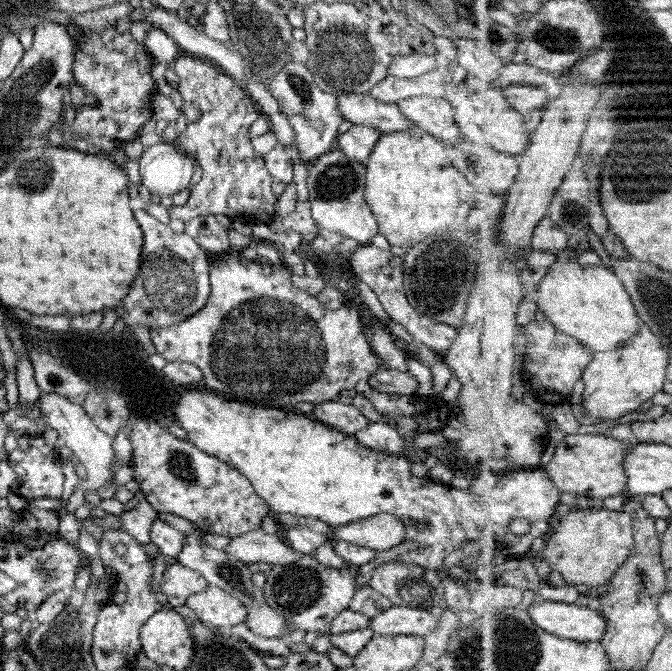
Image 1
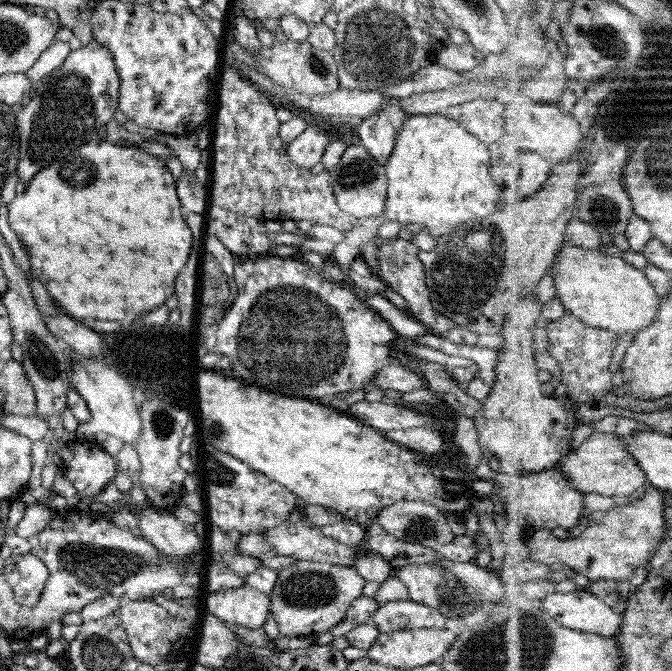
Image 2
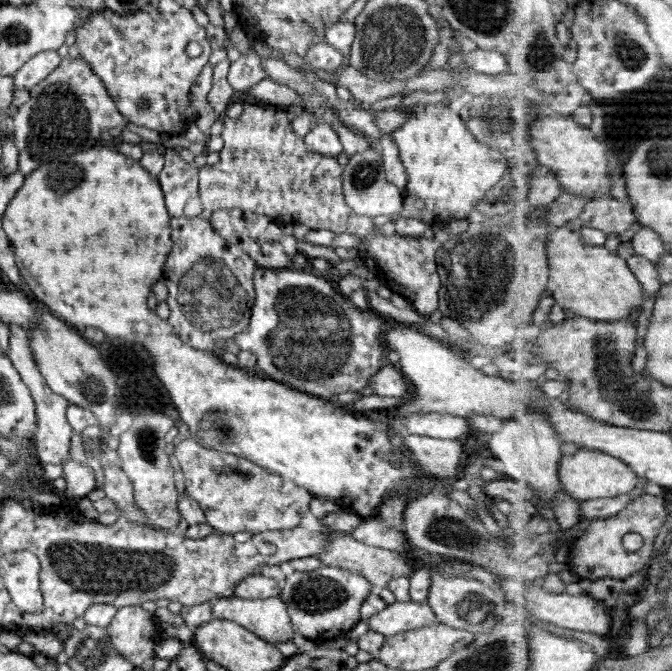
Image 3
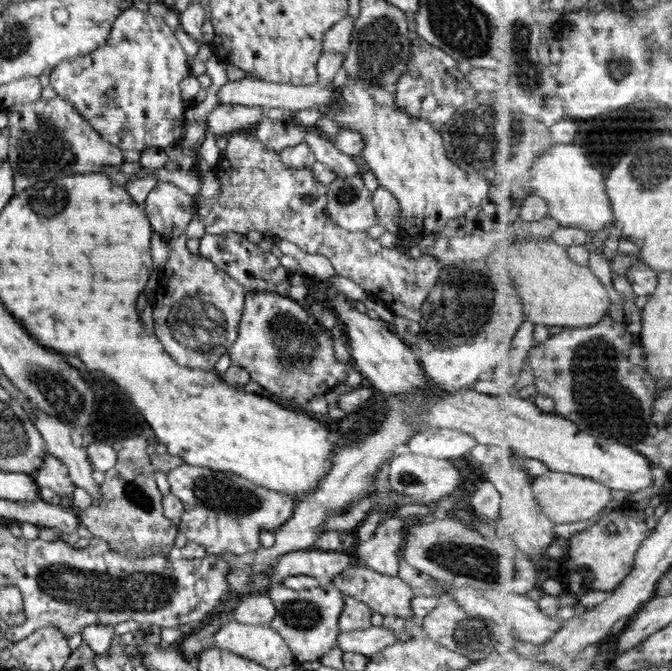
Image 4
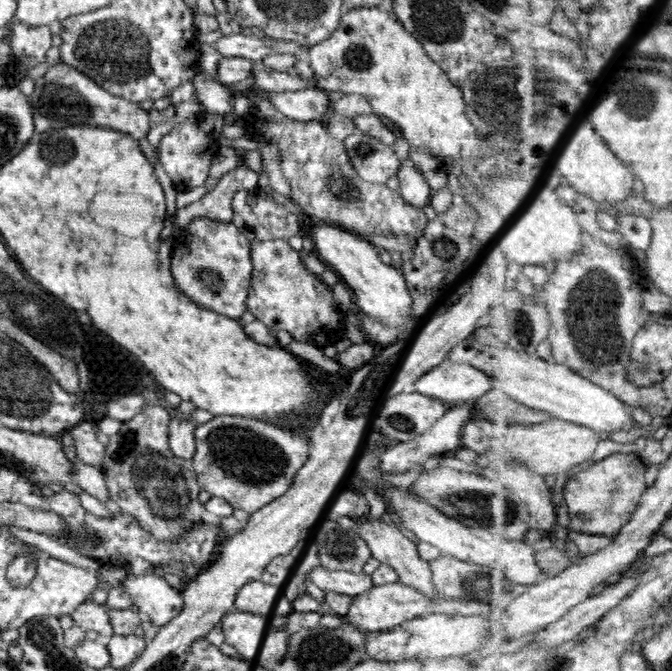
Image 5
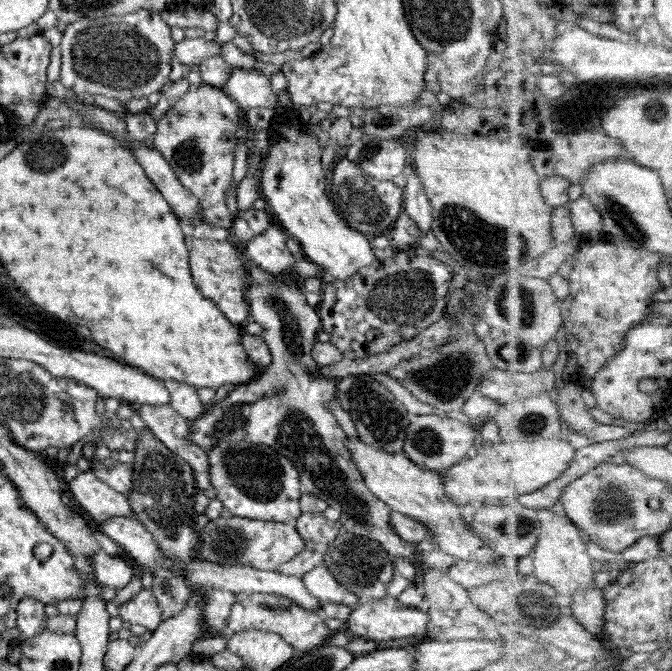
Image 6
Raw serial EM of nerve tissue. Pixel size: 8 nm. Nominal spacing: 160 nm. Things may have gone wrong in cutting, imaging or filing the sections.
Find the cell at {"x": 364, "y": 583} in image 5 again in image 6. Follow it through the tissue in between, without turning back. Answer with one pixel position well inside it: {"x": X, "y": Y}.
{"x": 322, "y": 584}

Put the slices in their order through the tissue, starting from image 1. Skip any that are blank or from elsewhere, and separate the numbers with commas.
1, 2, 3, 4, 5, 6

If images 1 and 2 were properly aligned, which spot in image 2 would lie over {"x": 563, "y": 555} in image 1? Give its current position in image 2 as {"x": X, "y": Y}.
{"x": 591, "y": 550}

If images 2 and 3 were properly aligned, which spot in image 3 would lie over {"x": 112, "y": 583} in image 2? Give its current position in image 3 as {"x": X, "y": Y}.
{"x": 102, "y": 582}

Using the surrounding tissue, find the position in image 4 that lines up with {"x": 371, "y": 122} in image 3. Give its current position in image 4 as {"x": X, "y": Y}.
{"x": 353, "y": 139}

